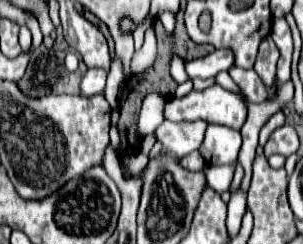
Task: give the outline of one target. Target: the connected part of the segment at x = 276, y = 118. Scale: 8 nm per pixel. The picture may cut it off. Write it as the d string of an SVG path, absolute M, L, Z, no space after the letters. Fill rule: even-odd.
M279 111L279 113L275 113L273 117L269 117L269 121L263 125L263 129L261 129L261 133L259 133L259 145L263 145L267 139L269 139L269 135L277 129L277 127L281 127L285 123L285 115Z

